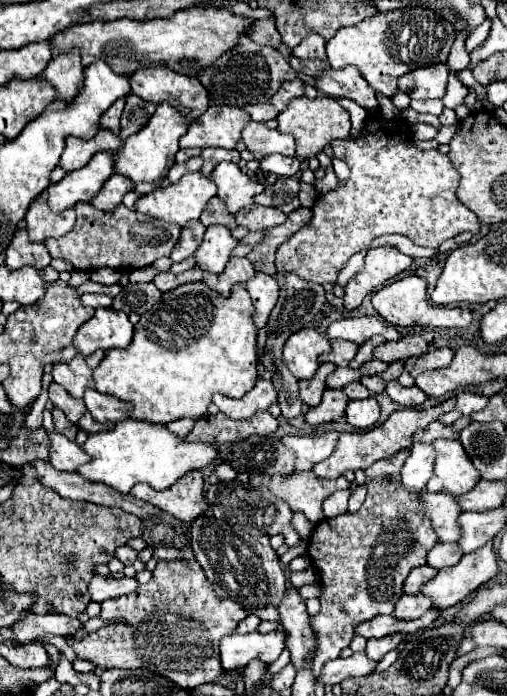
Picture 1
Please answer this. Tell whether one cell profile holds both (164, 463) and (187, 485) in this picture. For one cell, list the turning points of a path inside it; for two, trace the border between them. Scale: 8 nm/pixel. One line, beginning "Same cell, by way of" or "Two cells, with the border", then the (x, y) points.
Two cells, with the border (130, 493), (130, 490), (139, 483), (149, 484), (154, 490), (165, 490), (172, 486), (178, 478), (184, 476), (184, 474), (192, 470), (200, 471)

